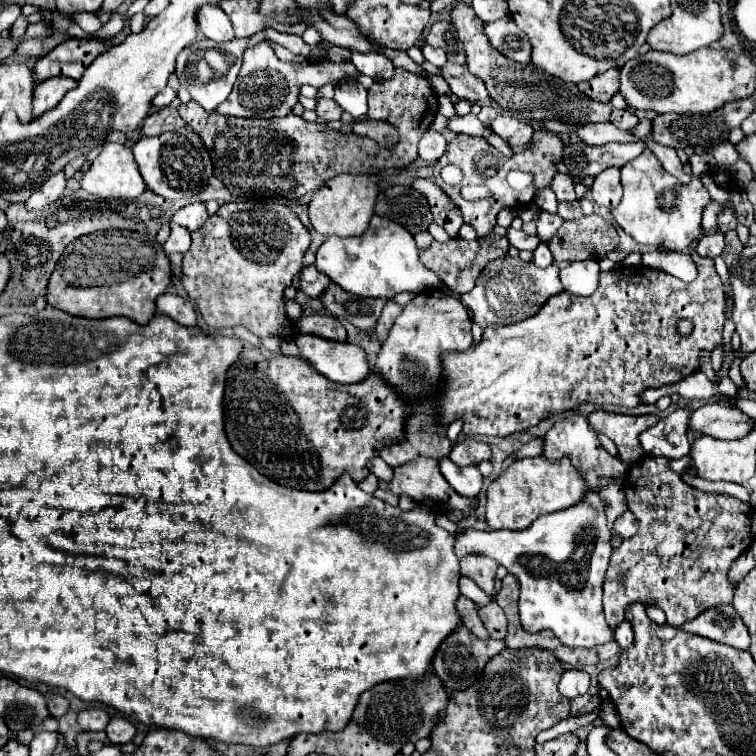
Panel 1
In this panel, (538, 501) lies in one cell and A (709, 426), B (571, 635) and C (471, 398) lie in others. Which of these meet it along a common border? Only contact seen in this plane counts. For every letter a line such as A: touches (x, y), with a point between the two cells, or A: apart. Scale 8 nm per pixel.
A: apart
B: touches (541, 515)
C: apart

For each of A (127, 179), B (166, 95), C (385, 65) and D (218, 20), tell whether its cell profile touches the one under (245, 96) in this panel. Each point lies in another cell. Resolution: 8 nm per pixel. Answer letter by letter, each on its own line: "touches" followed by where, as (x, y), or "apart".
A: apart
B: apart
C: touches (354, 66)
D: apart

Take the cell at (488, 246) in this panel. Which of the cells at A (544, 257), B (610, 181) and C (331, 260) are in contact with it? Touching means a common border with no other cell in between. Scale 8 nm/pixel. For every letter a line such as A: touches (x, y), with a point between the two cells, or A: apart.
A: apart
B: apart
C: touches (428, 269)

